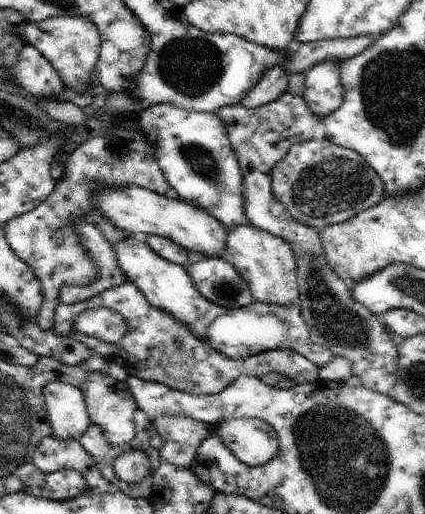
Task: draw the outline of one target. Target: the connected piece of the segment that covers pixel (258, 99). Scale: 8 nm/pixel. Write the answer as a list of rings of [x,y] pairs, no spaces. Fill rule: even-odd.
[[[273,66],[263,74],[263,80],[243,97],[240,104],[245,108],[254,109],[265,106],[270,102],[279,100],[283,94],[287,94],[289,88],[290,76],[281,68],[281,66]]]

